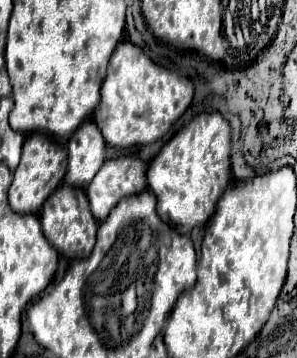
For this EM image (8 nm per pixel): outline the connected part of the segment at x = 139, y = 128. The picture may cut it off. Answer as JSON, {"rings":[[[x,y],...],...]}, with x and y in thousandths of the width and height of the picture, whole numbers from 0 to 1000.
{"rings":[[[411,115],[370,159],[364,204],[343,232],[337,293],[316,310],[316,344],[377,411],[492,405],[532,394],[579,344],[626,310],[653,265],[653,232],[519,176],[465,126]]]}

